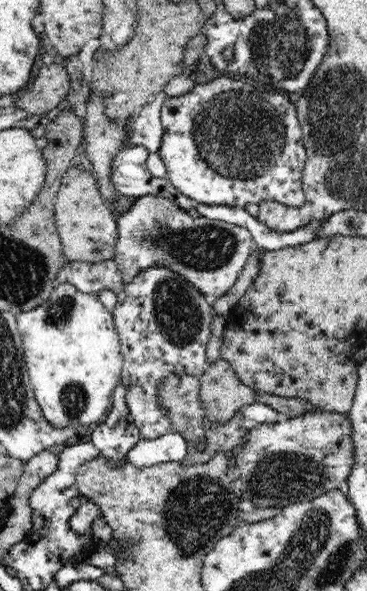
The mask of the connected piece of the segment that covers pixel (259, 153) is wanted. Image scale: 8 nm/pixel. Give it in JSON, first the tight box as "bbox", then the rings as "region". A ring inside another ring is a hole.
{"bbox":[159,75,307,208],"region":[[[228,75],[217,76],[209,82],[202,79],[200,83],[196,83],[195,86],[184,95],[167,98],[166,101],[164,101],[160,115],[164,135],[161,138],[162,144],[159,155],[167,169],[165,178],[180,193],[186,195],[186,197],[198,203],[205,203],[206,205],[227,205],[228,207],[238,208],[245,208],[246,205],[250,205],[250,203],[260,204],[260,201],[289,205],[293,208],[304,205],[305,195],[302,191],[301,177],[307,160],[307,153],[300,123],[298,123],[298,119],[296,119],[296,107],[284,97],[284,93],[260,85],[253,87],[244,81],[240,81],[240,79],[235,79],[235,77],[230,78]]]}

